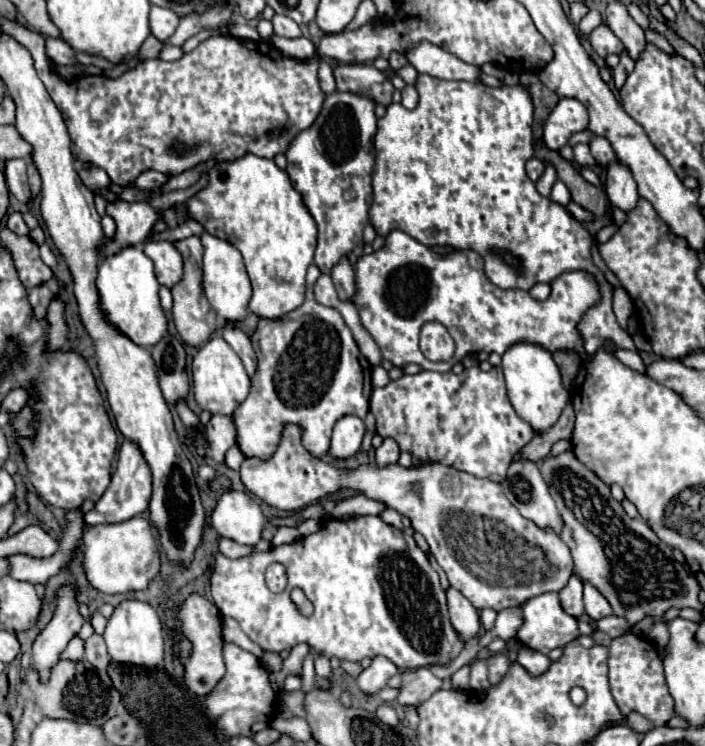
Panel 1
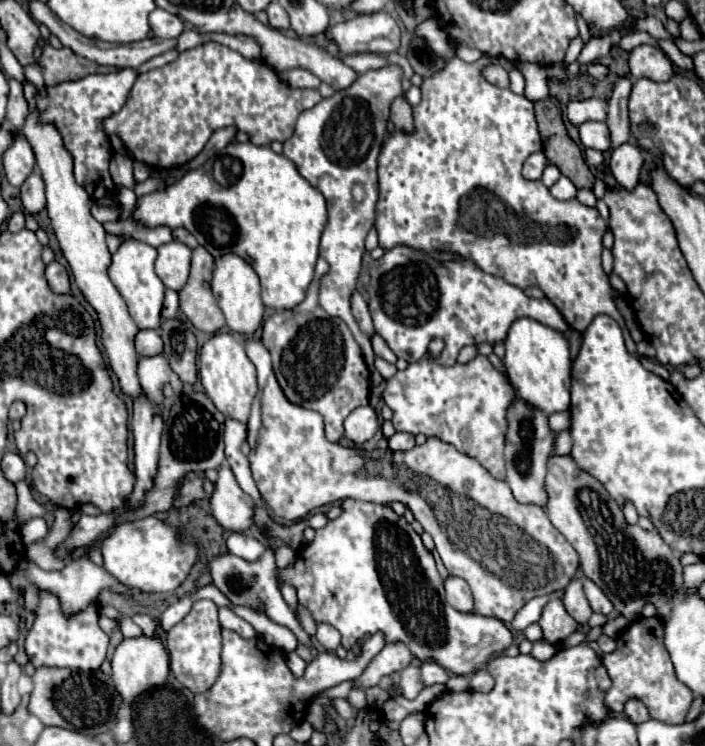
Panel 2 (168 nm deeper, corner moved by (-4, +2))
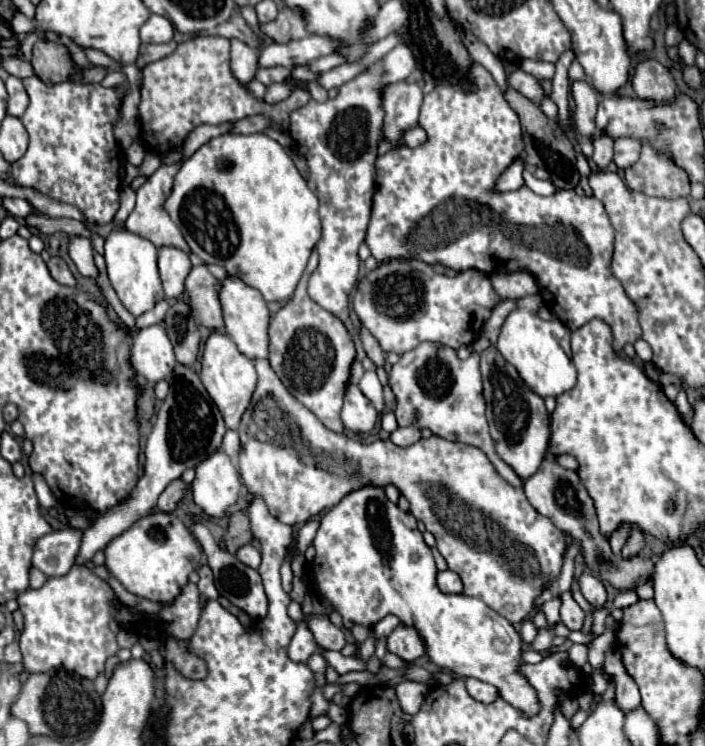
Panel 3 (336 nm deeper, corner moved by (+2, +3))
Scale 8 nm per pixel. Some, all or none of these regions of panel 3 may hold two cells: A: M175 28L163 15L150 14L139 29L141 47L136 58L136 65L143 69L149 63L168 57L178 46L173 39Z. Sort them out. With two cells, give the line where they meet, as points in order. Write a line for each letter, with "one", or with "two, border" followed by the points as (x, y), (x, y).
A: two, border (172, 38), (167, 42), (141, 44)

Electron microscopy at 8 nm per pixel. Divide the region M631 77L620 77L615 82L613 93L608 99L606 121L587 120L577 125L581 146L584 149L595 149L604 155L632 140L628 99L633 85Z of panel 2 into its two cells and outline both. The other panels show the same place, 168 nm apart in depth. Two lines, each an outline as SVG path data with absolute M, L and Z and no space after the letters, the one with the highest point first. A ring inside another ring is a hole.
M620 77L615 82L613 93L608 99L607 117L605 124L609 128L609 140L611 145L609 152L620 147L624 142L632 140L630 133L630 119L628 113L628 99L633 85L631 77Z
M587 120L577 125L579 137L581 137L581 146L584 149L595 149L608 154L611 145L609 140L609 128L604 121Z

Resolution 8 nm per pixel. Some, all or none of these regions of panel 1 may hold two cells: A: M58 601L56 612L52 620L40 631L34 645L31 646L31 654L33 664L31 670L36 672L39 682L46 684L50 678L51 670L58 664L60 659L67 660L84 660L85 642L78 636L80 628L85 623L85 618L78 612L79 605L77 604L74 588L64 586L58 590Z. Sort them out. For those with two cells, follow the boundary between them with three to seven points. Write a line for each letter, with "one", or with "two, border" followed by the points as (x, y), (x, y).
A: two, border (77, 635), (67, 643), (67, 646), (60, 654), (61, 658)

